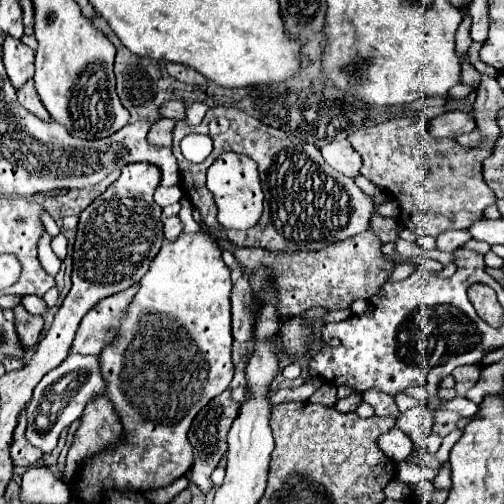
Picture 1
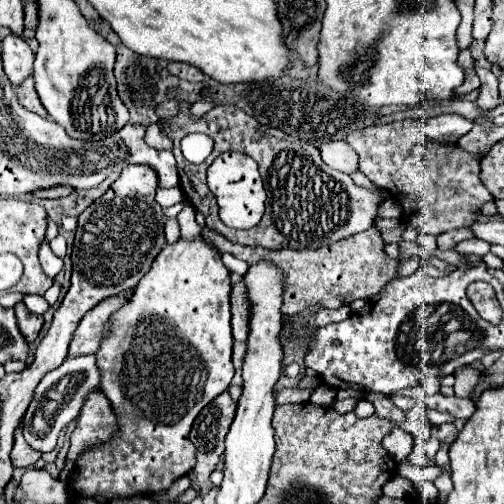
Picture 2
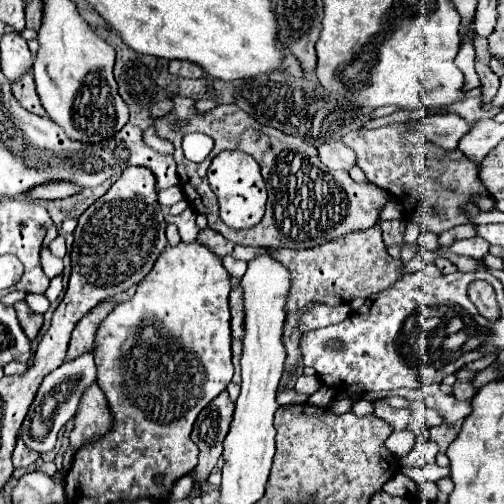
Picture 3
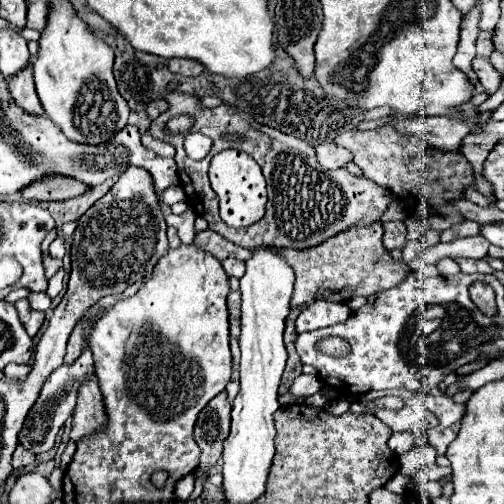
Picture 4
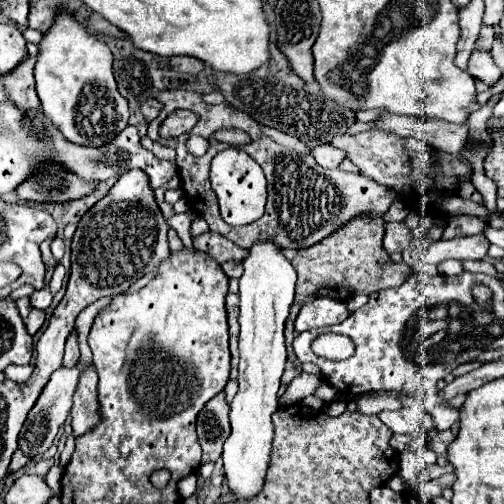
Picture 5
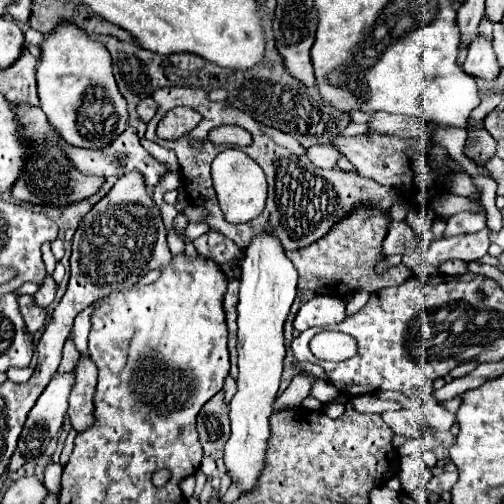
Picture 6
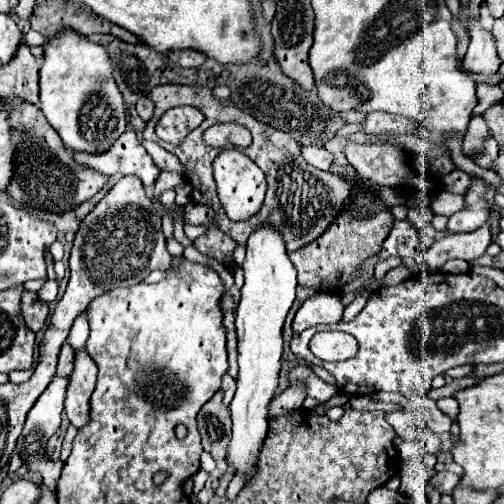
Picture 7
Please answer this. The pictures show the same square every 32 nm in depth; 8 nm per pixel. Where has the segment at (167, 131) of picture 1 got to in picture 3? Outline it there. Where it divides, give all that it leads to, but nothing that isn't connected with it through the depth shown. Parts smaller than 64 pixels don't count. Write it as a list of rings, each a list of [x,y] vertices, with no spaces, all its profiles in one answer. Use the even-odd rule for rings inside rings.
[[[150,126],[150,128],[144,132],[144,142],[157,152],[168,152],[168,154],[173,154],[174,152],[172,142],[160,138],[160,136],[156,134],[156,128],[154,128],[154,126]]]

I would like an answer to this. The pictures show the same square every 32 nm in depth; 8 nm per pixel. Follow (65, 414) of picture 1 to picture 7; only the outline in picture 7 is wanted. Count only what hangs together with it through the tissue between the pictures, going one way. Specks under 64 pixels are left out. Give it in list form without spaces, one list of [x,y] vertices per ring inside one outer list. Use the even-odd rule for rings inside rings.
[[[82,312],[82,314],[74,320],[74,326],[72,326],[72,330],[70,330],[68,342],[70,342],[76,350],[84,350],[84,348],[86,348],[86,340],[88,340],[88,318],[86,318],[86,312]],[[54,376],[54,380],[48,384],[48,388],[40,394],[40,400],[36,400],[36,404],[32,406],[32,410],[28,412],[28,418],[26,418],[22,436],[20,436],[18,446],[16,446],[16,448],[18,448],[18,454],[22,456],[22,460],[24,460],[34,472],[40,472],[40,474],[42,474],[44,484],[46,484],[52,492],[56,492],[56,484],[58,484],[58,478],[60,478],[60,472],[62,472],[62,462],[46,462],[46,460],[44,460],[44,454],[46,454],[46,444],[48,444],[50,436],[60,428],[68,382],[70,382],[68,376]]]

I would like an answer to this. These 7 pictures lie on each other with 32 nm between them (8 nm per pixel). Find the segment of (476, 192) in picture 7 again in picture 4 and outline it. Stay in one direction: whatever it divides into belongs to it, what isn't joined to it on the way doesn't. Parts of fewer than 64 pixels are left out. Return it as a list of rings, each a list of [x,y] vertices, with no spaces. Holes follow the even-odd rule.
[[[464,220],[448,230],[442,232],[440,236],[440,242],[452,242],[456,238],[468,238],[468,236],[476,236],[480,232],[480,224],[478,222],[472,222],[472,220]]]

